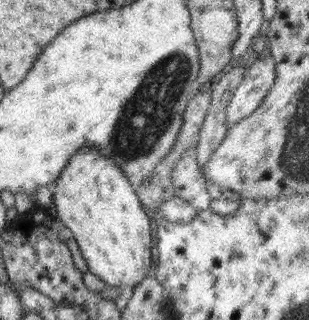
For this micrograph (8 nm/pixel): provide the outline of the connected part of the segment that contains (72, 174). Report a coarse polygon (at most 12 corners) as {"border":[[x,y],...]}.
{"border":[[86,148],[55,181],[57,219],[109,287],[151,275],[151,214]]}

